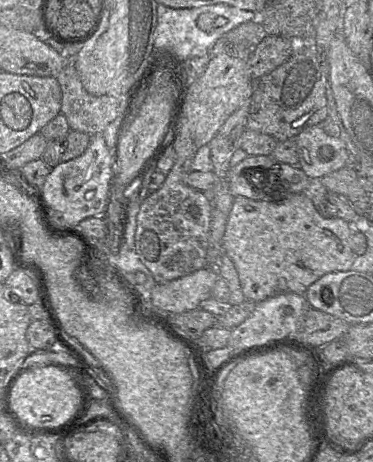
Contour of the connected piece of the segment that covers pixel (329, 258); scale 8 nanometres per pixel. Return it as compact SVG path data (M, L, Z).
M281 191L273 192L271 199L266 200L253 200L243 196L235 196L227 220L225 234L223 236L223 249L234 263L238 273L241 289L246 300L259 303L280 293L295 293L304 295L309 286L323 275L331 272L345 272L351 270L352 264L357 257L351 249L351 236L354 231L353 225L343 219L328 219L323 217L317 211L311 199L309 199L304 193L282 194Z

